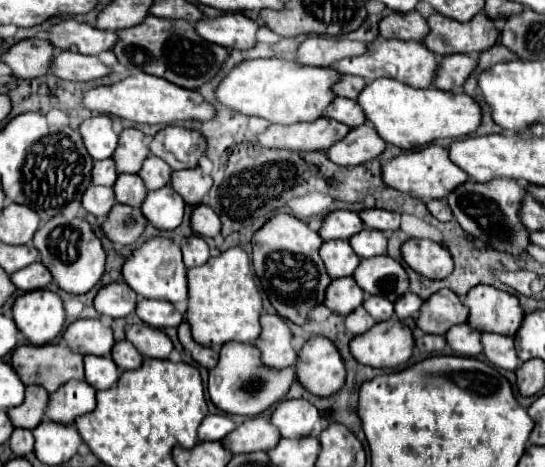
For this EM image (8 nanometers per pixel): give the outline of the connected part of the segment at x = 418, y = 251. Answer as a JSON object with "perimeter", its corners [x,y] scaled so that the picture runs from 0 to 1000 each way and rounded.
{"perimeter":[[[747,512],[736,525],[736,550],[758,580],[787,597],[813,597],[831,580],[824,533],[791,512]]]}

